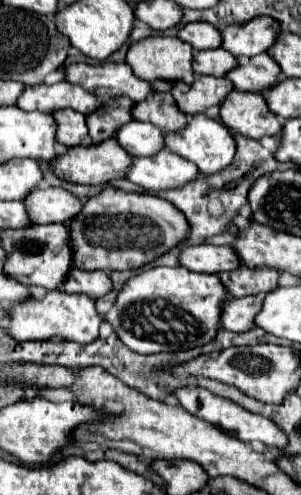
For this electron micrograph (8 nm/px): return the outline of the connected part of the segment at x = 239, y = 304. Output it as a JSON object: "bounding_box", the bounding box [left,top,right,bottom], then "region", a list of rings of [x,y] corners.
{"bounding_box":[221,295,263,333],"region":[[[263,295],[257,297],[241,297],[241,299],[227,299],[223,303],[223,315],[221,315],[221,325],[223,329],[243,333],[253,329],[253,315],[261,311],[261,299]]]}

